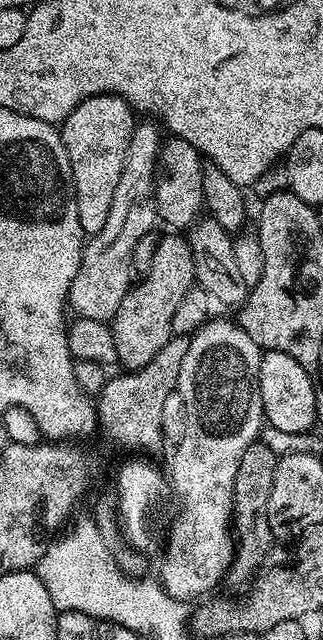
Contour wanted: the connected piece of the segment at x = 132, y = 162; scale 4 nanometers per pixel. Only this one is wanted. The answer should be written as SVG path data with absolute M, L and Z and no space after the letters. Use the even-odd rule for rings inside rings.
M146 122L150 124L139 123L135 127L134 133L132 134L132 142L128 142L128 154L124 158L124 170L120 173L120 182L116 186L116 195L112 198L112 210L108 210L108 222L104 222L104 230L100 230L100 234L89 237L85 241L82 250L82 261L80 262L80 270L76 270L76 274L69 277L68 283L70 286L70 294L68 297L68 304L71 309L75 308L75 313L78 316L83 316L84 318L96 318L97 320L105 320L107 322L113 321L116 310L120 310L120 302L124 302L124 294L129 292L132 287L132 250L136 250L136 242L140 242L140 238L144 238L144 234L149 232L154 232L156 226L156 221L158 220L158 211L154 205L154 167L158 161L158 152L162 148L164 143L164 132L157 123Z

